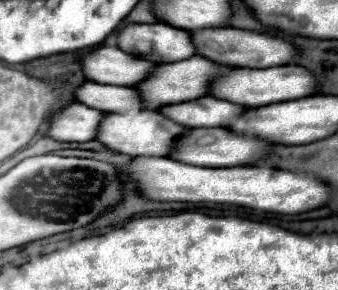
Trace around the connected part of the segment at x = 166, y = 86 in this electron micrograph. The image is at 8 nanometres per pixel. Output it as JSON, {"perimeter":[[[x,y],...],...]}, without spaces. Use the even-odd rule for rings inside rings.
{"perimeter":[[[193,56],[189,60],[181,60],[181,62],[173,62],[173,64],[159,64],[157,68],[153,68],[153,76],[149,76],[149,80],[145,80],[145,84],[137,86],[137,92],[141,92],[141,100],[145,100],[145,104],[149,104],[149,108],[161,108],[167,104],[195,100],[209,92],[207,90],[209,82],[215,76],[219,76],[223,70],[225,70],[225,66],[213,64],[211,60],[205,60],[203,56]]]}

